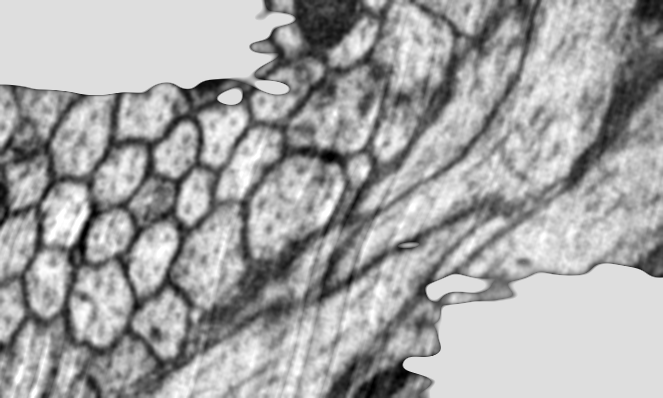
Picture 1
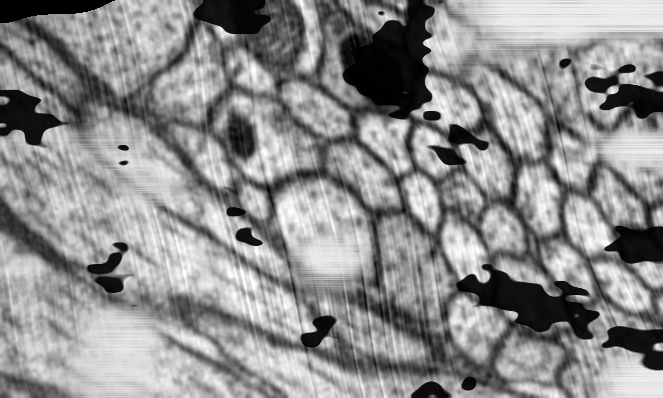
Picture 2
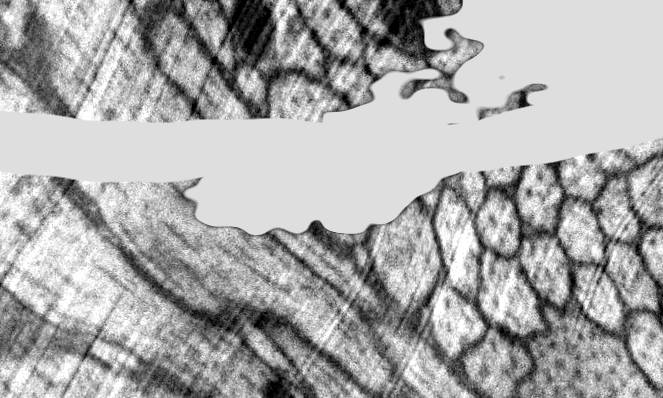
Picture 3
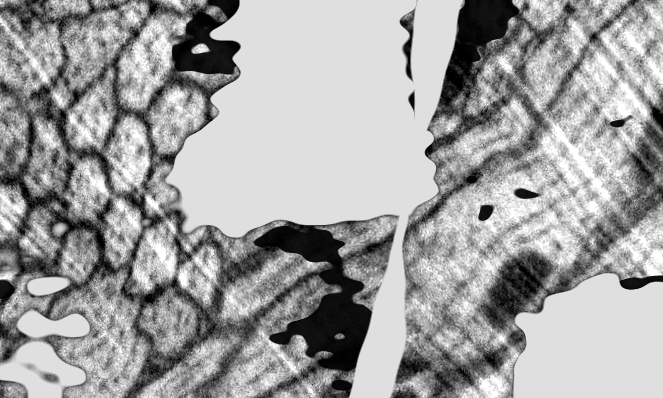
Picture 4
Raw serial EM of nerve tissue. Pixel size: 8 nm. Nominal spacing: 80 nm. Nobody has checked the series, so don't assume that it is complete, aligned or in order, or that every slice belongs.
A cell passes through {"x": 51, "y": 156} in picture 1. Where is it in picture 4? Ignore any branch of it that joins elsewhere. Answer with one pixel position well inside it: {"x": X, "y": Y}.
{"x": 149, "y": 58}

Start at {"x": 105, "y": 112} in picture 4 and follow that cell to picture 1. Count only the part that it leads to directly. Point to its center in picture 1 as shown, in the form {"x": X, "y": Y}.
{"x": 25, "y": 181}

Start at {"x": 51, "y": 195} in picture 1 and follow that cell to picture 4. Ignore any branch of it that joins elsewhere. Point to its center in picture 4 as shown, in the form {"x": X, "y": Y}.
{"x": 127, "y": 159}

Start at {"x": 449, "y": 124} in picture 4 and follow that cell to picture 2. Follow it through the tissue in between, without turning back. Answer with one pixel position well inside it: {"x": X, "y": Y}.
{"x": 255, "y": 201}

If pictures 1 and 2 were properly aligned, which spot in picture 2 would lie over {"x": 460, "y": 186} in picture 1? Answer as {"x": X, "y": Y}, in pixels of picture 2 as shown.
{"x": 163, "y": 244}

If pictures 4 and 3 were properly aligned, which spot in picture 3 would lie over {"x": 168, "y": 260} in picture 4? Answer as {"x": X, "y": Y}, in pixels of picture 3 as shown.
{"x": 489, "y": 292}

